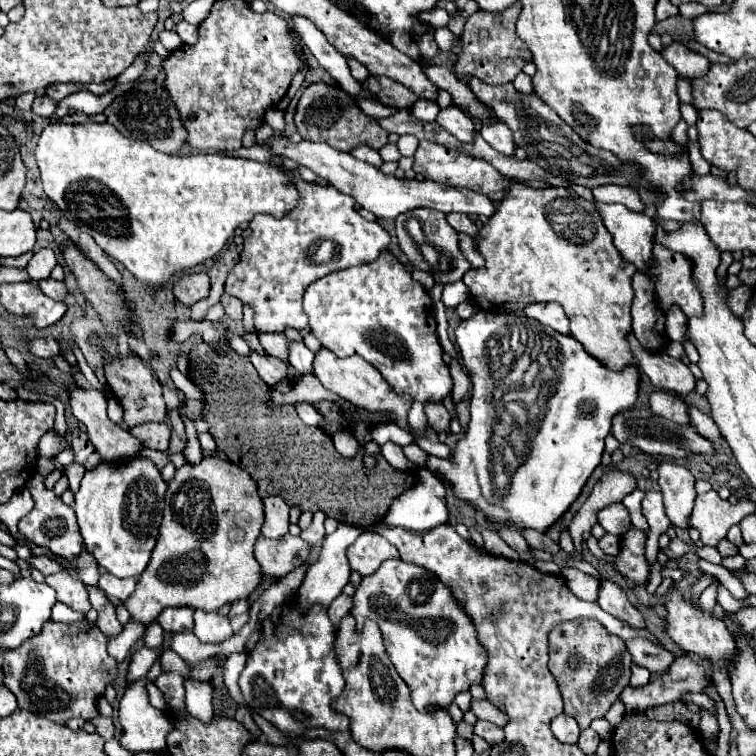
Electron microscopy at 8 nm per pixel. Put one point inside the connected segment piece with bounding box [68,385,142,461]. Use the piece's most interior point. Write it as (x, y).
(88, 405)

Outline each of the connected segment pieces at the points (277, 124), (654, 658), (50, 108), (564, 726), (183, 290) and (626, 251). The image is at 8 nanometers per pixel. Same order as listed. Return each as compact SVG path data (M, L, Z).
M270 109L268 113L264 113L264 121L276 131L276 133L282 133L284 131L284 113L278 111L278 109Z
M630 639L626 641L626 649L632 655L636 665L646 667L652 673L664 673L672 665L672 661L678 657L676 653L662 649L660 645L648 639Z
M42 95L42 97L36 97L34 99L32 111L36 115L42 115L42 117L52 117L56 113L56 107L58 107L58 103L54 99L50 99L48 95Z
M560 713L554 721L552 721L552 733L554 737L560 741L560 743L576 743L578 735L580 735L580 727L578 723L566 715L566 713Z
M190 273L190 275L182 275L174 287L172 287L172 293L174 297L184 303L186 307L194 305L198 299L206 297L208 295L208 289L210 289L210 279L206 273Z
M596 203L600 217L606 229L614 237L614 245L620 249L624 259L644 275L648 275L648 265L654 261L652 245L654 245L654 219L644 213L634 213L624 205L606 205Z

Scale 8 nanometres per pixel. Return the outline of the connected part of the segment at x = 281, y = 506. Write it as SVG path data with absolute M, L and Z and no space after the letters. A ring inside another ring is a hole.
M266 497L264 499L264 511L266 511L266 521L262 525L262 535L280 539L282 535L288 533L288 505L280 497Z

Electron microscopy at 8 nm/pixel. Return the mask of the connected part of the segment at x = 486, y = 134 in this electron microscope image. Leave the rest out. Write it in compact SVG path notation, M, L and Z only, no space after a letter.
M492 123L492 125L484 125L480 129L480 135L500 153L504 155L514 155L516 143L512 139L512 131L508 129L506 123Z

